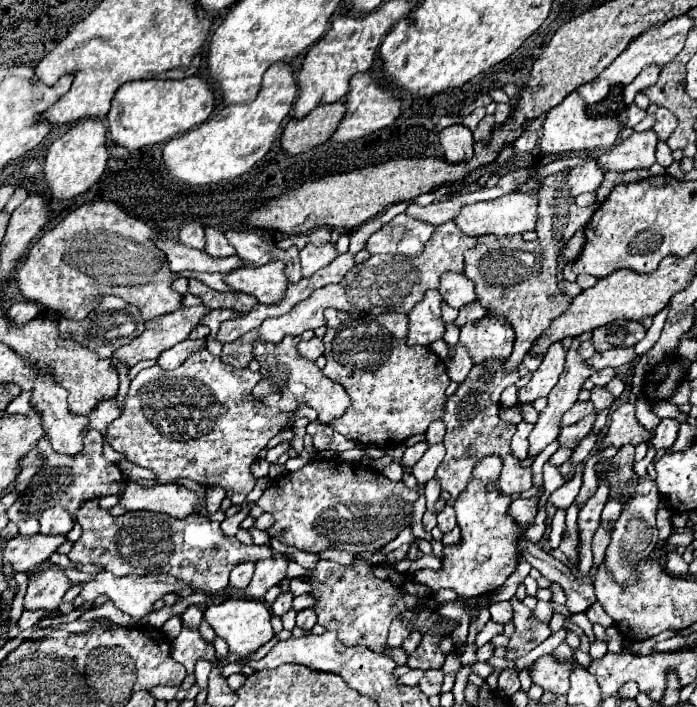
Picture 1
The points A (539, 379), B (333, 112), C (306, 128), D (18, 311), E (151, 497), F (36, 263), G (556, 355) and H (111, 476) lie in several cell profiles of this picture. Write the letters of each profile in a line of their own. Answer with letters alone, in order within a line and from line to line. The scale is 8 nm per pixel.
A G
B C
D
E
F
H

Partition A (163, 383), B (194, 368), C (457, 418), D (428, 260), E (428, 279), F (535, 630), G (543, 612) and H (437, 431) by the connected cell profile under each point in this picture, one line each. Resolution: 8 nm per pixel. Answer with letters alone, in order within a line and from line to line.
A B
C
D E
F
G
H

